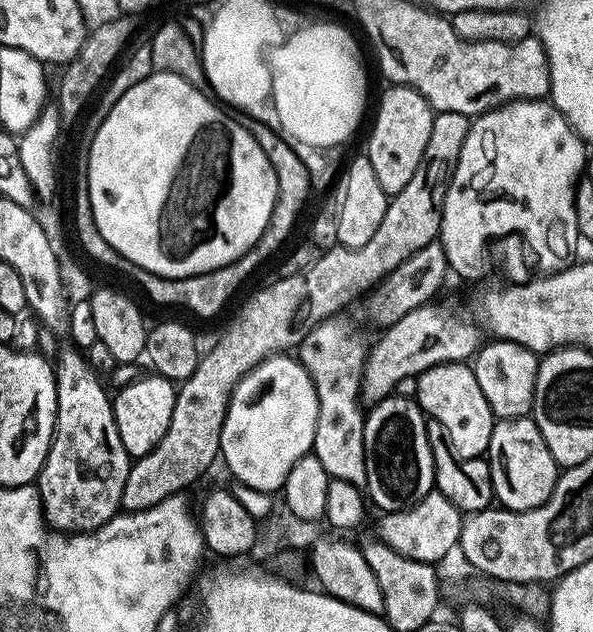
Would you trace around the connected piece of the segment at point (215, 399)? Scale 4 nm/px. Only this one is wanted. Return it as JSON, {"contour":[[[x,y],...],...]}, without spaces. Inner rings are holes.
{"contour":[[[437,112],[432,118],[432,129],[430,130],[430,142],[426,142],[426,151],[422,154],[422,163],[418,166],[418,170],[414,170],[414,174],[410,177],[410,182],[406,182],[406,186],[402,186],[402,190],[398,190],[398,194],[391,197],[388,202],[388,209],[386,215],[382,217],[382,223],[379,224],[378,230],[370,238],[370,242],[366,242],[366,246],[361,248],[342,248],[339,246],[332,246],[332,249],[321,251],[320,257],[309,269],[302,270],[301,273],[294,274],[293,277],[279,277],[274,279],[273,284],[268,284],[265,288],[260,288],[244,305],[240,308],[240,313],[236,316],[236,321],[221,331],[221,338],[218,340],[218,346],[214,350],[201,357],[198,366],[194,370],[194,374],[190,374],[190,378],[186,378],[179,385],[176,393],[176,401],[174,402],[174,415],[170,417],[170,430],[166,430],[166,434],[162,434],[162,442],[158,442],[158,446],[154,446],[154,450],[145,456],[135,457],[131,461],[128,473],[126,474],[126,490],[122,490],[121,509],[124,512],[141,512],[150,506],[158,506],[158,502],[162,502],[171,496],[181,495],[185,490],[191,486],[195,480],[200,480],[212,468],[212,463],[217,463],[220,455],[220,439],[222,438],[222,422],[226,418],[226,410],[228,403],[232,397],[234,386],[241,380],[249,370],[254,366],[258,366],[263,360],[268,360],[271,356],[277,354],[288,354],[293,350],[299,349],[302,338],[306,338],[306,334],[310,334],[310,330],[314,330],[314,326],[318,326],[323,320],[329,320],[331,316],[343,313],[344,307],[347,306],[351,300],[356,299],[362,295],[363,292],[369,293],[381,280],[386,279],[398,266],[402,266],[402,262],[406,262],[406,258],[410,258],[410,254],[418,254],[418,250],[422,250],[422,246],[433,243],[439,237],[440,223],[442,222],[442,206],[446,198],[446,190],[448,183],[452,181],[452,172],[458,166],[458,158],[462,154],[462,142],[466,142],[466,134],[468,133],[468,125],[470,123],[469,117],[462,114],[454,114],[453,112]]]}

